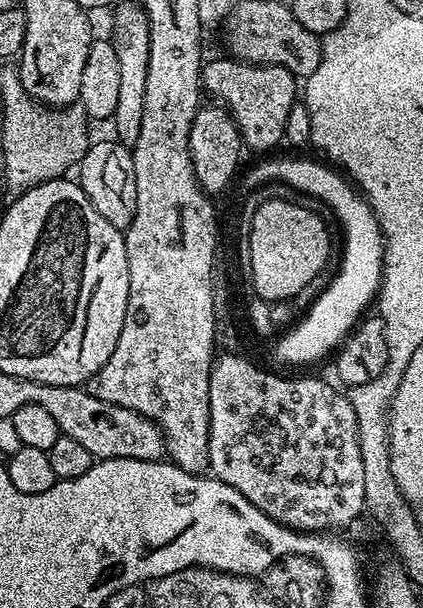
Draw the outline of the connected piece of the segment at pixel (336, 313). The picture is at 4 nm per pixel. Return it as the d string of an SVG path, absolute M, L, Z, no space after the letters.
M278 157L275 161L260 162L246 177L250 187L282 182L306 193L322 193L322 200L331 208L340 229L350 229L350 253L342 249L342 263L330 286L307 308L294 328L285 332L296 337L296 367L306 367L320 360L325 353L333 354L359 324L360 319L354 313L361 318L367 312L366 304L375 300L382 284L382 228L374 229L378 221L370 221L371 213L366 213L370 202L365 196L345 176L330 169L325 169L318 161L305 161L302 157Z

